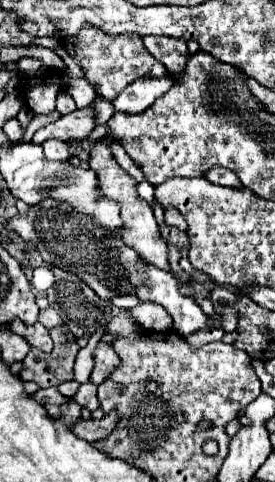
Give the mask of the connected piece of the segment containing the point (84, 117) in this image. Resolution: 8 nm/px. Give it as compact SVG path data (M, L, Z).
M89 107L77 109L73 113L61 115L55 123L49 123L49 125L41 127L33 135L31 143L41 145L49 137L57 137L61 141L67 141L67 139L83 139L83 137L87 137L93 131L93 127L95 127L95 123L93 123L93 111Z

